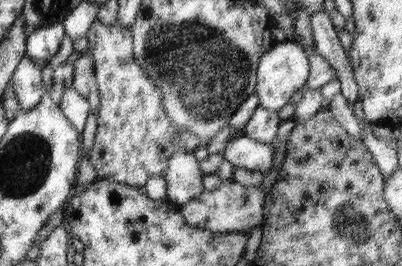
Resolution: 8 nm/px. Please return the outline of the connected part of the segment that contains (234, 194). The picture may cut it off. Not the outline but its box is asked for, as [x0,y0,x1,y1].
[180,179,264,233]

